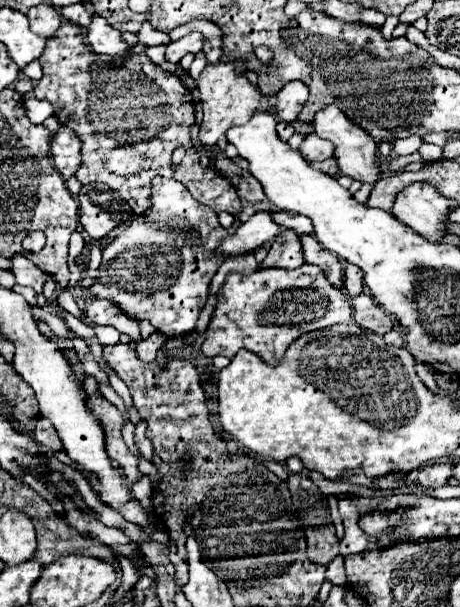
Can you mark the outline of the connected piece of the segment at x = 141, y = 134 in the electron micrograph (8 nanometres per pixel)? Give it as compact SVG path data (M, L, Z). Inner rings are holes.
M69 22L61 24L56 35L48 39L40 57L44 75L34 89L36 99L50 101L58 121L62 119L82 141L82 165L76 179L82 185L94 181L104 183L124 199L134 213L144 213L150 197L150 179L154 175L174 177L188 187L198 203L208 205L216 213L226 211L236 217L242 211L242 199L236 187L210 165L202 167L198 151L190 143L194 105L182 79L154 63L144 63L138 71L120 63L108 63L106 59L112 57L89 51L85 34L86 29L80 26ZM180 145L186 149L186 161L172 171L170 159Z

